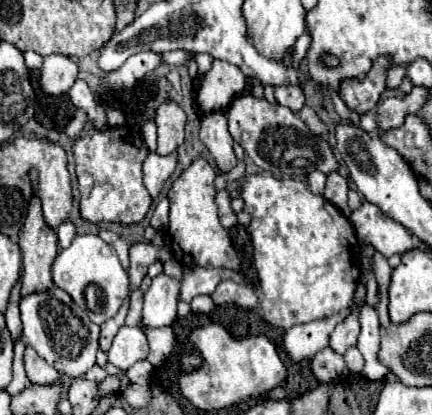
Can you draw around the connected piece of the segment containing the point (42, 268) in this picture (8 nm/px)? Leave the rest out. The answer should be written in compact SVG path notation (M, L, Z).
M36 169L30 171L30 183L32 183L34 195L30 199L28 215L26 215L26 221L24 221L22 229L20 229L20 241L18 241L20 243L20 251L22 251L22 263L24 263L22 295L54 287L54 281L52 281L52 275L50 275L50 267L52 267L52 261L56 259L56 253L58 253L56 231L44 221L44 215L42 215L42 209L40 209L40 199L36 197L36 183L38 183L38 171Z

